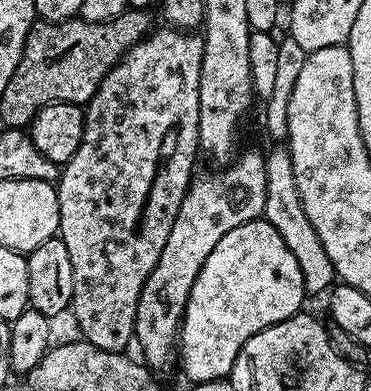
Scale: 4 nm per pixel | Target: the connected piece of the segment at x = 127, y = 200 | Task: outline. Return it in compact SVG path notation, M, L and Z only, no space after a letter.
M161 26L144 36L106 73L84 110L84 132L77 152L59 172L56 196L60 230L58 237L70 253L74 269L74 293L70 315L80 326L82 339L100 350L125 350L136 333L136 310L142 285L150 277L158 256L170 237L170 225L178 217L182 197L188 192L200 151L198 137L199 77L204 40L199 34Z

